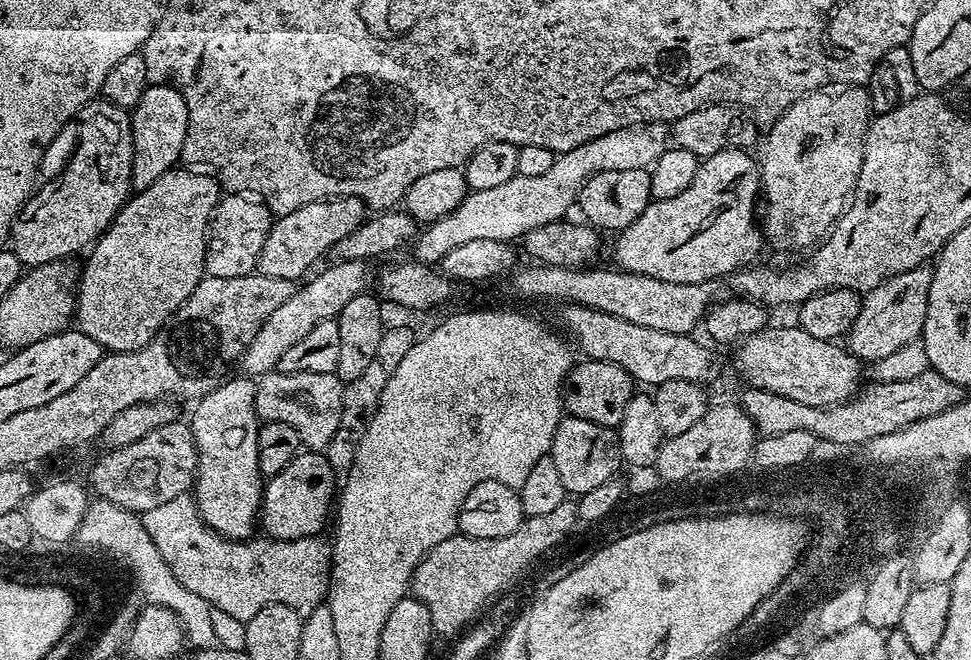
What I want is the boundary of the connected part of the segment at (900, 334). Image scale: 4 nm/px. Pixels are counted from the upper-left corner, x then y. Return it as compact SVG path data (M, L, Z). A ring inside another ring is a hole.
M921 266L898 274L863 293L858 318L854 318L854 326L846 337L848 351L861 362L875 362L886 358L886 354L894 354L894 350L902 350L902 346L917 343L926 322L931 281L932 268Z

